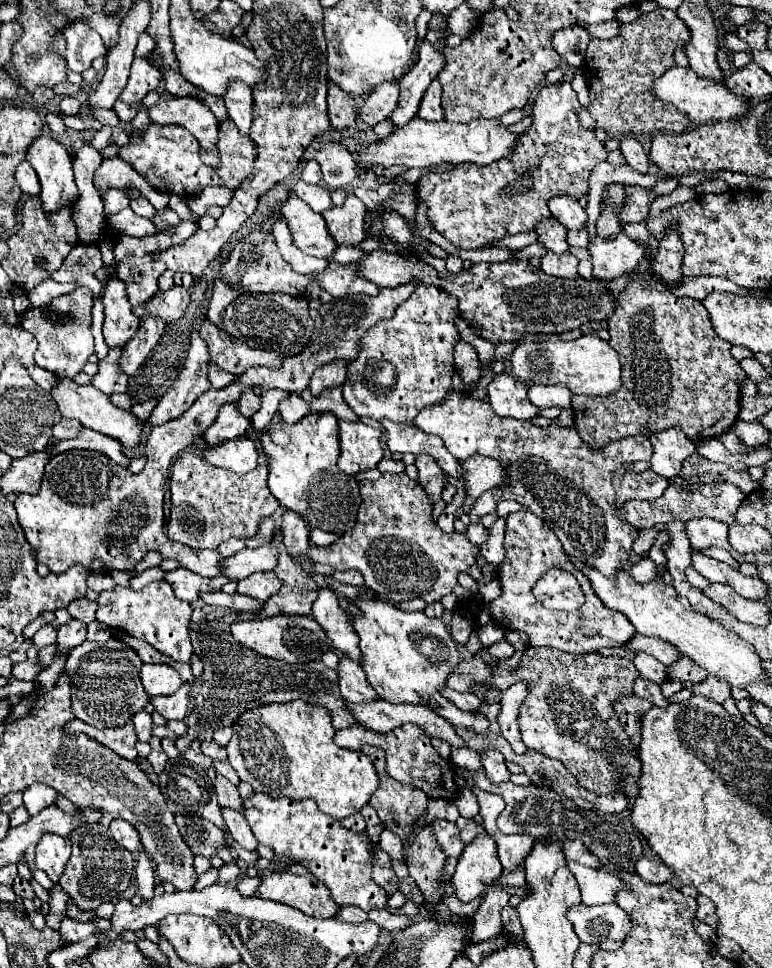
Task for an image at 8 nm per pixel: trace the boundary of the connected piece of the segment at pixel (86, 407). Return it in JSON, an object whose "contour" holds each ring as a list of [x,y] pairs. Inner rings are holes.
{"contour":[[[58,378],[58,386],[54,386],[52,390],[52,396],[60,408],[60,414],[64,418],[76,418],[80,420],[86,428],[90,430],[96,430],[96,432],[102,432],[102,434],[108,434],[116,440],[122,442],[122,446],[126,448],[134,448],[138,446],[140,442],[140,424],[138,420],[134,418],[132,412],[126,412],[126,410],[120,410],[116,408],[110,398],[106,394],[102,394],[100,390],[96,390],[92,384],[88,386],[78,386],[74,380],[70,378]]]}

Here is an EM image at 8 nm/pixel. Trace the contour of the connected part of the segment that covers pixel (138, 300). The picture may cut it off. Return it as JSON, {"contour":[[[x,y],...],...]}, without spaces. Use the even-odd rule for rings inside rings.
{"contour":[[[150,254],[142,258],[124,258],[116,266],[116,278],[124,282],[132,306],[144,304],[158,290],[158,278],[166,270],[162,262],[154,262]]]}

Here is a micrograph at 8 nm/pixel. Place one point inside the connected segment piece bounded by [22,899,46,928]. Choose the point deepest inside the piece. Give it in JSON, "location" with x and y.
{"location":[36,917]}

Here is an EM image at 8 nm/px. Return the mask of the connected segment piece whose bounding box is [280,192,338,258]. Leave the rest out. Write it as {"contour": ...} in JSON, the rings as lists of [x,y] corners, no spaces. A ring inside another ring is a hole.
{"contour":[[[290,192],[288,200],[280,204],[280,216],[286,218],[296,248],[318,258],[332,256],[338,244],[328,234],[322,214],[310,210],[310,206],[306,206],[306,202],[302,202],[294,192]]]}

